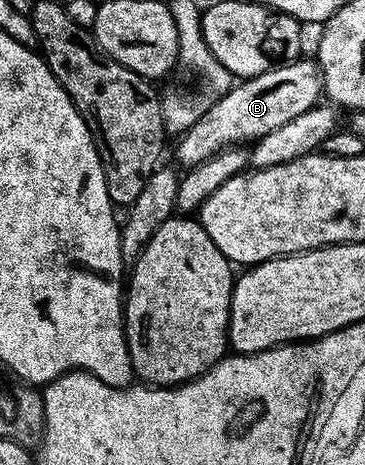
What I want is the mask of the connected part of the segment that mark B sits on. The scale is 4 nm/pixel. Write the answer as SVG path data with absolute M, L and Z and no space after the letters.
M304 60L291 61L257 77L245 77L233 84L227 93L221 93L202 119L198 119L198 123L194 123L194 127L187 129L177 140L180 142L176 145L175 164L191 167L218 155L223 149L255 142L256 138L270 135L270 131L282 127L282 123L298 119L302 111L314 108L322 97L320 70L315 60Z

